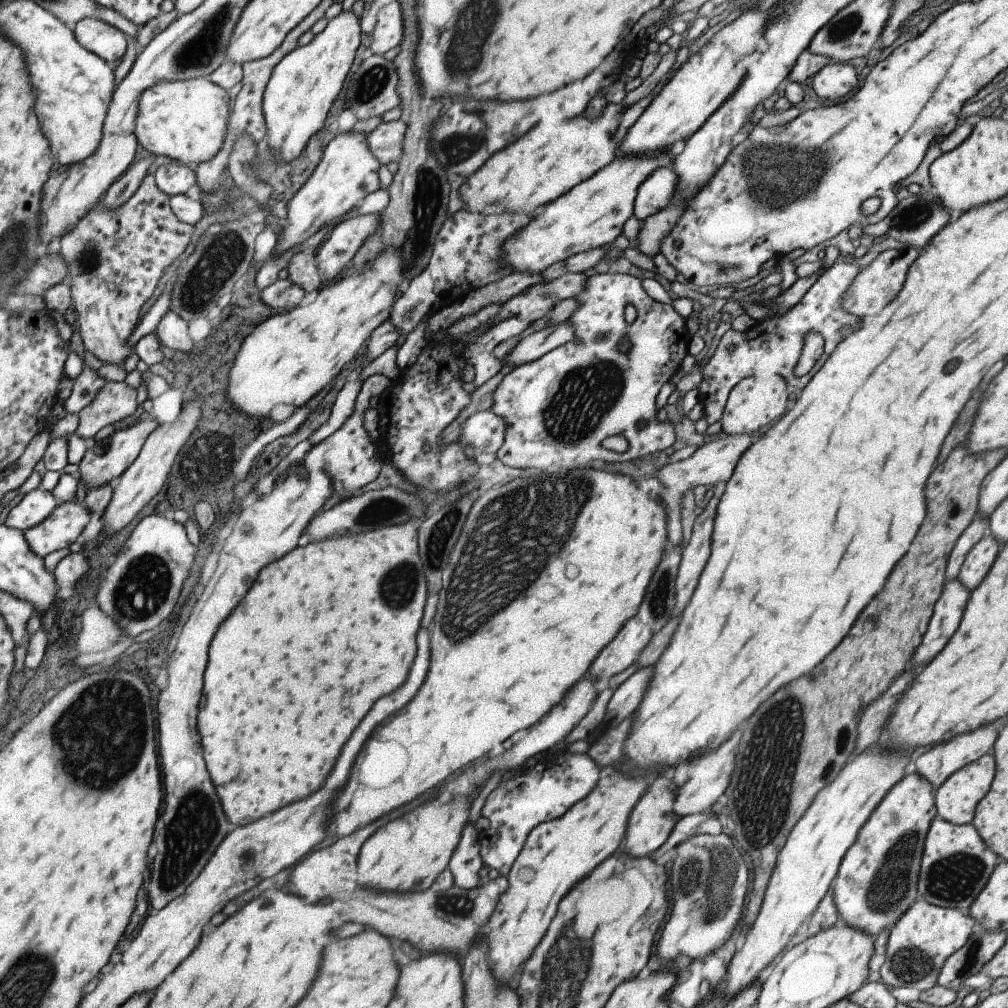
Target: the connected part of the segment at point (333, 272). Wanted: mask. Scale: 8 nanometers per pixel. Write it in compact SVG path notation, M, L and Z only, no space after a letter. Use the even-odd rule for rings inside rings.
M367 213L346 218L333 226L329 238L321 242L313 254L320 278L333 282L345 273L345 264L379 224L379 213Z

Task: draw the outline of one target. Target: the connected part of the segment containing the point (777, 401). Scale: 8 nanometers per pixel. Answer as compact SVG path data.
M773 376L767 380L755 380L755 378L742 378L731 387L728 397L722 408L722 417L720 424L721 432L730 435L740 435L754 433L756 430L767 426L769 422L773 422L775 418L779 418L785 410L785 402L787 402L786 382L780 376Z

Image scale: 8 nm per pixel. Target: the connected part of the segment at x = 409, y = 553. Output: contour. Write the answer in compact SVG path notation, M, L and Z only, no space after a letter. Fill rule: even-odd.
M417 520L403 521L392 525L371 529L363 534L339 535L320 541L313 541L303 547L295 547L278 561L262 566L238 602L225 620L219 624L208 644L208 659L202 674L202 691L199 699L197 730L200 736L203 762L210 781L218 796L222 811L231 824L238 827L248 825L267 816L271 812L287 806L289 802L307 798L317 792L333 762L347 742L349 734L357 728L361 718L373 706L373 702L385 694L391 694L407 678L409 666L415 656L415 634L419 630L423 602L425 602L425 576L417 556L417 535L414 525Z

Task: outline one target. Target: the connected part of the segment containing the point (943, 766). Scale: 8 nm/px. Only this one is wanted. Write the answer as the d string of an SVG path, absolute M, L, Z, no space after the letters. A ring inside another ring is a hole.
M999 720L991 724L983 724L973 732L956 734L946 741L930 746L929 750L921 753L914 764L915 773L926 778L937 788L946 778L959 767L974 761L985 753L991 753L995 742Z

